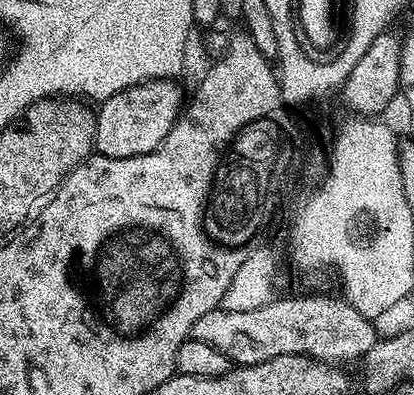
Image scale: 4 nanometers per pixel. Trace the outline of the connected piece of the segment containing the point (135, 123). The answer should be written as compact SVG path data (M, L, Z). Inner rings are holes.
M171 78L147 81L132 88L122 88L108 100L102 101L98 105L95 117L95 152L109 158L129 158L152 152L167 137L169 130L185 107L185 92L183 96L182 90L175 83L176 81Z

